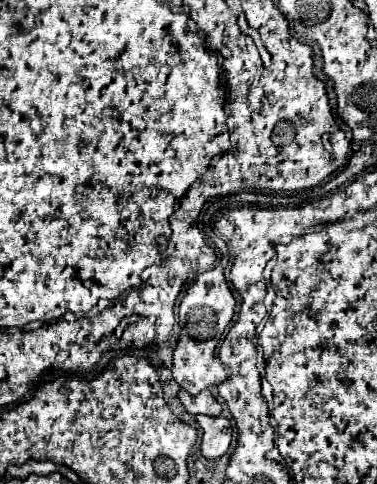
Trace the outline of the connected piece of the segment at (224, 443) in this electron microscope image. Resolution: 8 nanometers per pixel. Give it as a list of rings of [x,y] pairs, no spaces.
[[[197,415],[197,423],[203,429],[201,437],[201,453],[205,459],[217,459],[227,453],[231,445],[231,423],[225,417],[209,417]]]

